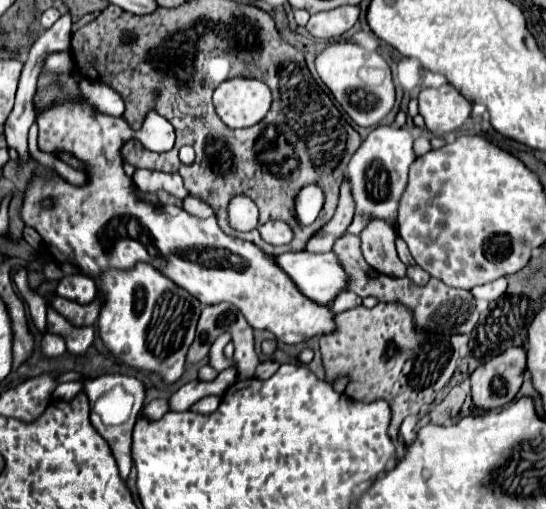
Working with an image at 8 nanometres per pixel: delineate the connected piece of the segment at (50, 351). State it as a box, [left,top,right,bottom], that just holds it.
[43,333,65,357]

